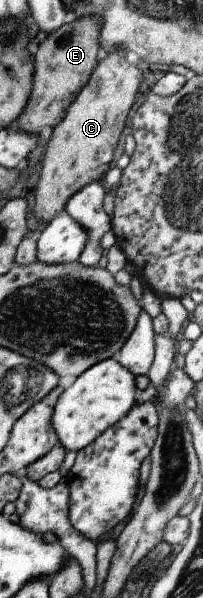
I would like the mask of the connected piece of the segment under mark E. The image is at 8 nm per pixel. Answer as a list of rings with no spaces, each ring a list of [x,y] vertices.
[[[80,17],[72,22],[62,25],[58,31],[54,31],[46,37],[39,38],[39,47],[36,51],[33,64],[32,92],[26,107],[16,121],[16,129],[24,133],[40,133],[44,127],[56,127],[68,110],[68,107],[76,100],[80,91],[87,85],[92,71],[98,62],[98,51],[100,51],[100,29],[102,21],[98,17]]]

